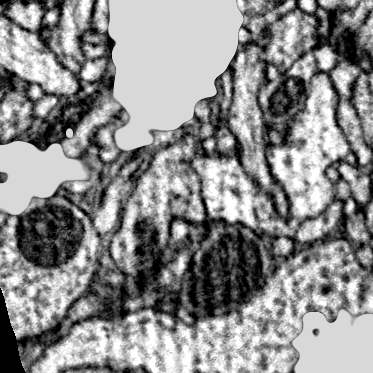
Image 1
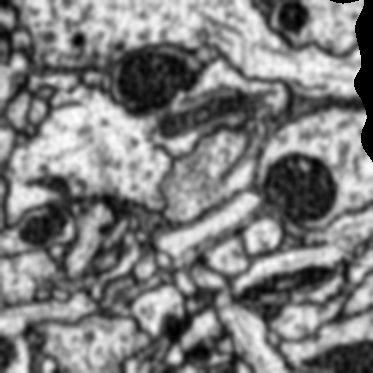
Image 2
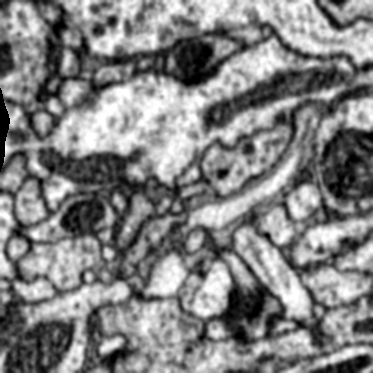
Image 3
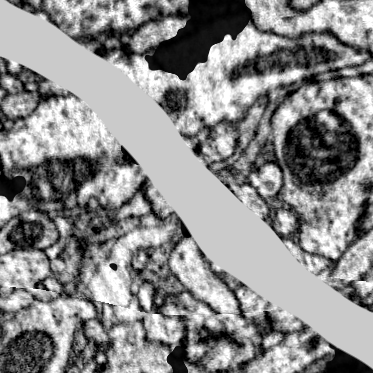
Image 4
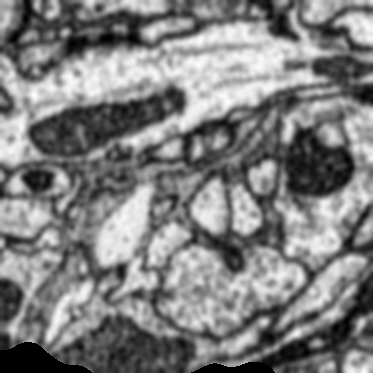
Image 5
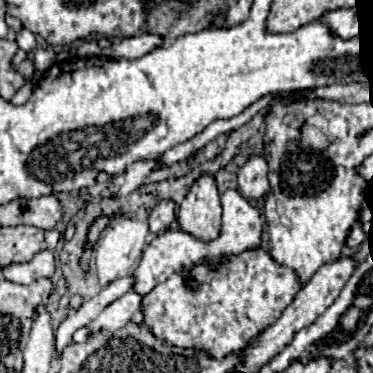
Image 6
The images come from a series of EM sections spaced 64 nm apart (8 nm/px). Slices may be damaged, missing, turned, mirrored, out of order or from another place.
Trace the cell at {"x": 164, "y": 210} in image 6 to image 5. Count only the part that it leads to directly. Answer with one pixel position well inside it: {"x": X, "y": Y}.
{"x": 160, "y": 209}

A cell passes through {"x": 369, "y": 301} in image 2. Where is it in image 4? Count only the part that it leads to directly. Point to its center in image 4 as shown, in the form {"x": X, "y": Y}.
{"x": 362, "y": 256}

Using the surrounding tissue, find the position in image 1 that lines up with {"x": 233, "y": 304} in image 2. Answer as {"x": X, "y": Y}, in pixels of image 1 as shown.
{"x": 86, "y": 100}

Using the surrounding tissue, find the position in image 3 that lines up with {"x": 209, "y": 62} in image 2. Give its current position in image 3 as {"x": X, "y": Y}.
{"x": 260, "y": 43}

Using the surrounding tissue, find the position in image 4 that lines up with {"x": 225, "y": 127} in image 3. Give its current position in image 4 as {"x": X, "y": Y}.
{"x": 189, "y": 111}

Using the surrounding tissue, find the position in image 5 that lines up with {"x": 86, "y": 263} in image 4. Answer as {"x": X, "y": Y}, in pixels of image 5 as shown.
{"x": 98, "y": 214}

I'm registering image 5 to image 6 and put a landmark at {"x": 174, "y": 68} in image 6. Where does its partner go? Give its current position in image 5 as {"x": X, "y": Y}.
{"x": 197, "y": 53}

